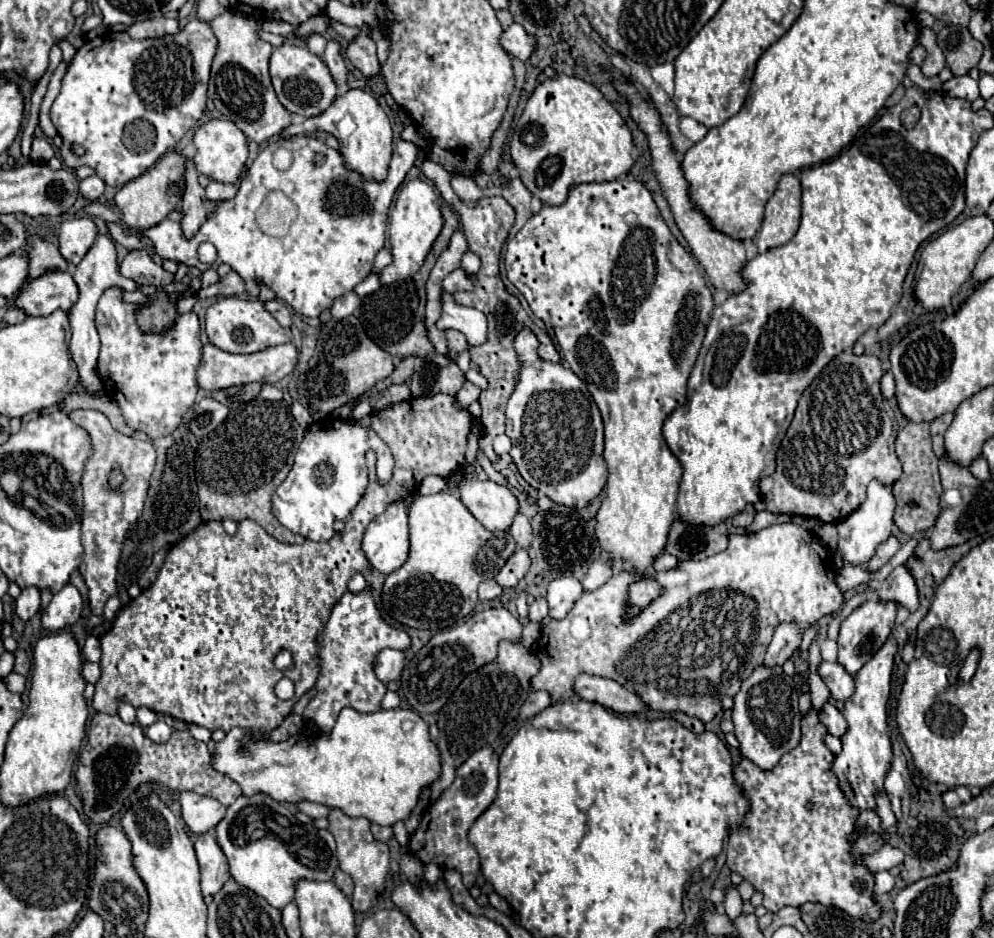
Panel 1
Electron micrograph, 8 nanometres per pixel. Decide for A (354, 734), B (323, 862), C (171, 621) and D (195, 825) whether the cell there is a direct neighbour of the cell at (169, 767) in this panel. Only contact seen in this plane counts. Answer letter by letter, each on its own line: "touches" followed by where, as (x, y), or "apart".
A: touches (224, 774)
B: touches (234, 800)
C: touches (107, 713)
D: touches (204, 795)

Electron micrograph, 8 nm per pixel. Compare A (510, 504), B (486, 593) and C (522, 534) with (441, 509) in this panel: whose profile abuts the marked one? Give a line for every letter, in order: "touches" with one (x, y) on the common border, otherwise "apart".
A: touches (473, 514)
B: touches (479, 585)
C: touches (512, 538)

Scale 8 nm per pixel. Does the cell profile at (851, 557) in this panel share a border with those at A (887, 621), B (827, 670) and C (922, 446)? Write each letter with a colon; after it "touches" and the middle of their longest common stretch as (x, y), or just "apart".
A: apart
B: apart
C: touches (895, 505)

